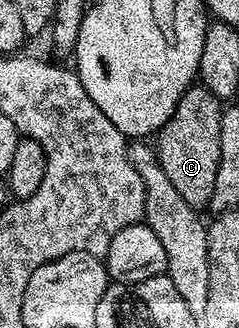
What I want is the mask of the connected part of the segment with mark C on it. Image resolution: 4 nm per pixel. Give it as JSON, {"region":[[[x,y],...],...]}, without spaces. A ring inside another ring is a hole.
{"region":[[[192,84],[185,91],[179,101],[179,107],[169,116],[165,125],[157,131],[159,146],[157,145],[157,157],[165,176],[169,176],[169,184],[181,192],[185,204],[196,208],[203,208],[208,205],[213,196],[213,184],[217,181],[217,164],[221,160],[221,100],[211,90],[205,89],[201,84]]]}

